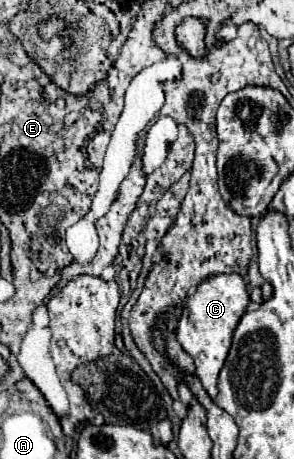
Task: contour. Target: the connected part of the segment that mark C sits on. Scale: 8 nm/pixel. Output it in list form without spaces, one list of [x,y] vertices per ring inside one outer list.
[[[237,273],[215,275],[199,285],[197,293],[187,299],[187,307],[179,317],[177,339],[181,347],[193,357],[195,373],[201,379],[205,391],[211,395],[211,399],[217,395],[217,377],[229,353],[233,331],[239,319],[243,317],[247,305],[249,305],[249,293],[241,275]]]

